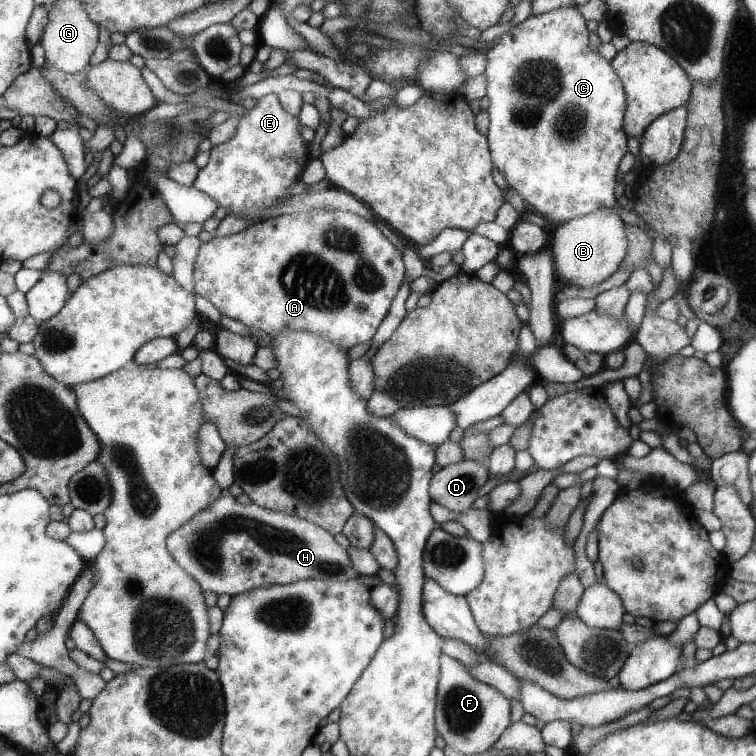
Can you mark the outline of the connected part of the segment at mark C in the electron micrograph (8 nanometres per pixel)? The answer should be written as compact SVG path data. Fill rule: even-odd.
M575 6L560 7L559 9L542 13L541 15L522 16L522 22L500 37L500 42L487 50L487 78L486 92L489 98L489 131L486 136L493 151L494 166L503 174L508 186L517 190L528 204L529 208L536 208L535 212L541 215L552 226L572 221L604 207L613 207L616 204L614 188L616 188L616 174L620 174L618 167L622 156L628 152L626 148L626 132L624 132L625 110L628 108L628 98L625 94L624 82L613 69L612 62L608 62L596 49L590 45L589 31L586 20L580 15Z

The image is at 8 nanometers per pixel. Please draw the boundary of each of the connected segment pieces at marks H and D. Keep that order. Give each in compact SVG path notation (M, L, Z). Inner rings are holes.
M232 496L218 498L212 505L196 513L188 522L170 533L168 547L170 554L177 559L181 567L201 583L203 591L214 592L218 596L229 594L234 597L258 589L260 585L283 585L306 579L342 582L360 576L352 566L348 552L334 540L333 534L317 523L254 503L245 506Z
M462 460L446 465L433 476L432 502L457 513L473 508L479 488L488 481L489 468L474 461Z

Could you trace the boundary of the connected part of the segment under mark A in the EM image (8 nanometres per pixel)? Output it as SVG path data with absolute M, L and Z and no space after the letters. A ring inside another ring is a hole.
M317 208L306 212L295 212L270 217L261 223L250 225L240 232L211 238L208 242L202 243L199 248L194 267L194 293L207 298L224 316L239 320L249 328L262 330L268 335L277 335L283 331L310 331L336 343L339 347L350 350L356 344L368 342L382 320L386 318L390 304L400 290L400 284L404 282L404 260L401 250L398 250L388 238L378 229L378 226L371 220L366 220L353 212L341 211L329 208Z

